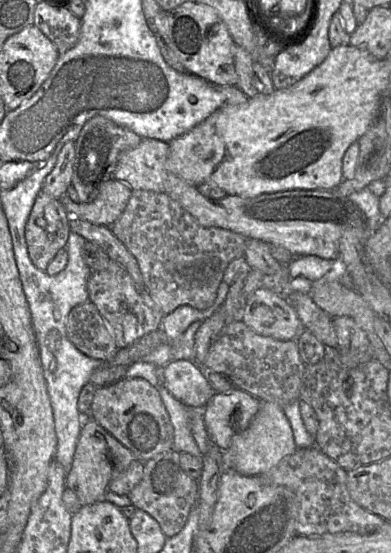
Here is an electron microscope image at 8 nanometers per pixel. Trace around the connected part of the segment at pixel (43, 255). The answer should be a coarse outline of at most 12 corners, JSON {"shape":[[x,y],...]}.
{"shape":[[41,189],[25,226],[33,265],[65,248],[69,216]]}

